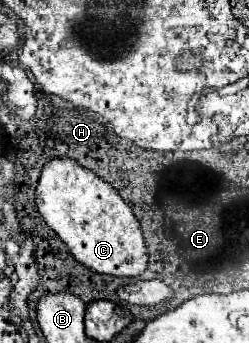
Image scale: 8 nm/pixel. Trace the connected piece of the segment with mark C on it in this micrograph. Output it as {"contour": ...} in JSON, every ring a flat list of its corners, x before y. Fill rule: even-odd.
{"contour":[[53,158,45,164,35,202,47,226,67,244,73,258,97,274,137,278,147,270,147,248,137,218,117,190,73,160]]}

